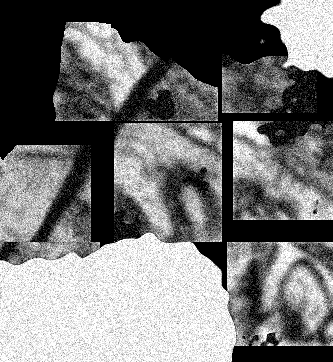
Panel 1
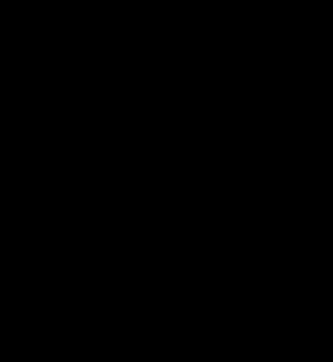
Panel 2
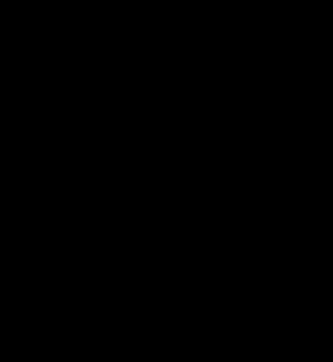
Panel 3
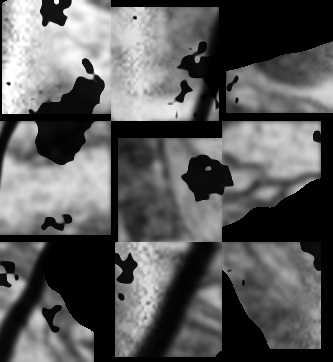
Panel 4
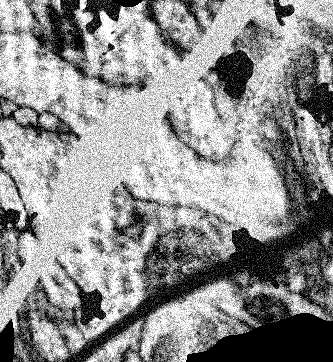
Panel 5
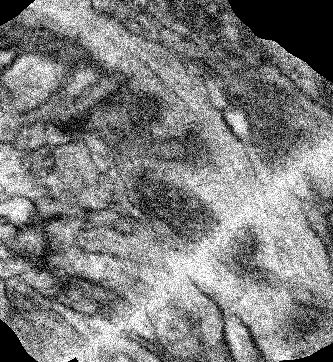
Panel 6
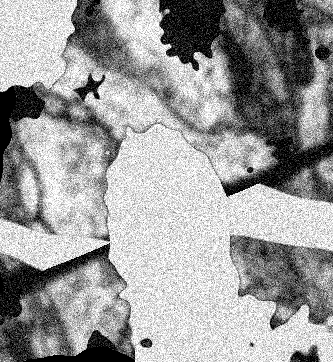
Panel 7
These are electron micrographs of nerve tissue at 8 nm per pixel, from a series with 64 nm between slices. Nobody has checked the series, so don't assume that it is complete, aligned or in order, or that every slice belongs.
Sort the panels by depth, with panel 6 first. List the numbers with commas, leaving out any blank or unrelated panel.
6, 1, 4, 5, 7

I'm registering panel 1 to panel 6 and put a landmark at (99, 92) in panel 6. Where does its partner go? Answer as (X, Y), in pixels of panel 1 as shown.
(270, 247)

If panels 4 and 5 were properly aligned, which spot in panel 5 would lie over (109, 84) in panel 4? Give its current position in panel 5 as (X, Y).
(133, 295)

